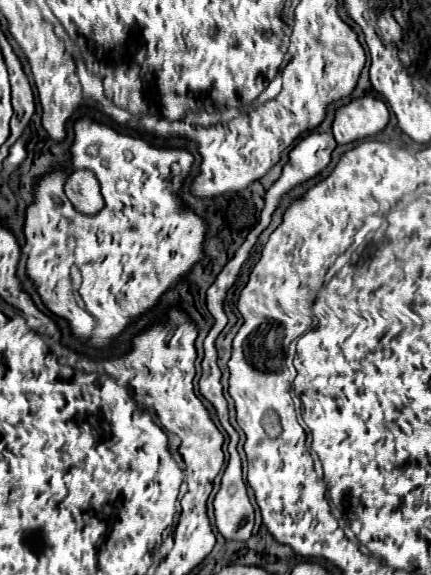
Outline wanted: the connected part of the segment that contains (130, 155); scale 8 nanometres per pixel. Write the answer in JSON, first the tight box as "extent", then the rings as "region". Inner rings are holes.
{"extent":[24,117,208,349],"region":[[[80,117],[76,121],[74,143],[70,147],[70,153],[72,159],[68,167],[56,167],[40,177],[32,195],[32,203],[26,207],[24,221],[24,237],[28,245],[26,275],[34,283],[44,307],[50,309],[56,317],[66,319],[74,337],[78,337],[86,347],[108,349],[114,345],[114,341],[118,341],[118,337],[130,323],[138,321],[146,311],[156,307],[160,297],[178,283],[182,283],[186,275],[192,271],[192,267],[204,259],[208,223],[192,207],[184,205],[182,199],[178,203],[174,193],[174,187],[180,187],[184,177],[190,175],[192,171],[194,161],[192,153],[184,149],[156,147],[150,141],[118,133],[110,125],[98,123],[90,117]],[[90,145],[100,145],[96,157],[88,155]],[[76,169],[90,169],[96,173],[100,181],[106,205],[96,215],[78,213],[64,195],[64,181]],[[72,267],[76,267],[82,275],[82,283],[78,287],[72,283],[70,277]]]}

